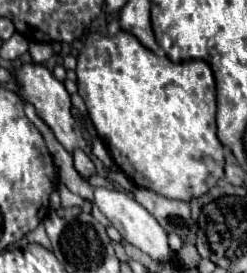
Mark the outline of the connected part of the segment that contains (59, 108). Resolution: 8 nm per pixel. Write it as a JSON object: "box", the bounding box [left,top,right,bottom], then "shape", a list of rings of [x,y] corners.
{"box":[19,65,87,151],"shape":[[[23,65],[21,73],[19,73],[19,83],[21,83],[21,93],[23,99],[33,103],[37,109],[37,115],[51,127],[51,131],[55,133],[57,141],[69,151],[77,151],[77,149],[85,149],[87,143],[83,139],[83,133],[75,121],[75,117],[71,115],[71,97],[65,89],[65,85],[61,81],[57,81],[53,77],[53,73],[49,69],[45,69],[43,65]]]}

